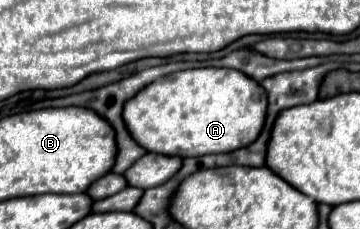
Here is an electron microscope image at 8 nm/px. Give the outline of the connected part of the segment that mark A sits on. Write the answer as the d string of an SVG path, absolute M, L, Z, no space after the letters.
M227 68L173 72L145 86L123 108L131 136L149 152L169 156L205 156L253 144L267 118L267 92L257 80Z

